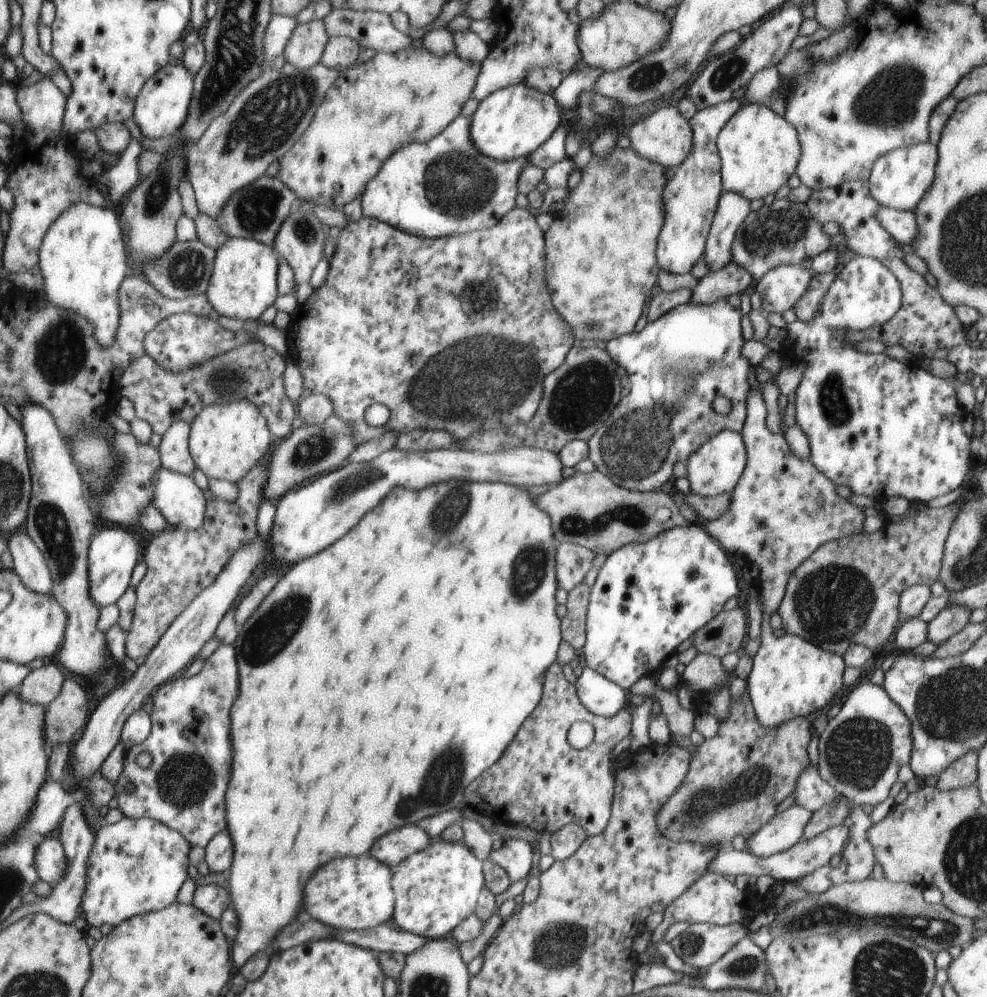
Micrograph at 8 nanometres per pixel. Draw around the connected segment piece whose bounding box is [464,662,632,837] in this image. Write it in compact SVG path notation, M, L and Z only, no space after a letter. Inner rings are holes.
M557 662L550 665L546 671L543 684L543 694L538 706L534 712L524 720L524 724L520 726L518 732L514 735L514 740L508 744L508 748L504 750L502 756L492 765L487 768L478 778L468 785L464 791L464 800L490 800L490 806L494 812L502 812L504 822L516 822L520 824L520 800L522 800L522 792L530 792L530 800L532 804L538 804L540 808L548 808L550 818L540 818L538 828L546 828L548 833L554 833L554 830L560 830L566 826L568 822L576 822L584 828L588 837L602 834L608 824L611 815L611 802L615 791L615 779L612 776L612 763L610 760L612 750L618 742L630 736L632 732L632 715L631 707L624 706L620 708L614 716L604 717L598 716L589 710L586 710L576 692L576 687L569 683L562 668ZM575 722L589 722L595 730L592 744L585 749L572 748L568 744L567 734L570 726Z

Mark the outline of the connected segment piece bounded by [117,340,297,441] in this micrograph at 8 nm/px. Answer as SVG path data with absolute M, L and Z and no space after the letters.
M252 340L233 348L230 352L208 360L184 372L170 372L158 361L146 354L134 360L117 384L121 396L134 404L135 416L146 420L152 432L162 436L173 423L186 421L192 426L194 419L206 407L228 404L236 400L250 400L258 406L274 436L281 441L292 434L292 422L296 418L293 402L286 396L283 374L287 357L280 356L274 348L262 341Z

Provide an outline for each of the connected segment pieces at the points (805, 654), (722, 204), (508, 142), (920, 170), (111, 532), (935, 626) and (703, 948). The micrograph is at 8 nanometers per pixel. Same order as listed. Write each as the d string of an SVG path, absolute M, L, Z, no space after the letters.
M761 610L761 645L757 654L752 658L753 667L747 677L747 692L751 698L754 712L762 726L774 728L799 717L813 717L818 710L822 710L844 686L842 675L846 668L842 655L824 650L814 643L808 642L800 636L786 633L776 637L770 627L770 614Z
M722 192L704 247L710 273L732 263L734 234L750 214L750 200L735 192Z
M526 83L513 85L494 93L478 104L470 122L470 138L478 152L492 160L514 160L529 156L552 136L560 124L560 107L553 94L545 94Z
M929 140L906 148L897 148L880 156L874 163L869 178L872 198L882 206L903 211L914 211L934 184L938 150Z
M105 523L105 525L100 526L97 535L93 538L89 560L90 583L93 584L94 604L98 604L98 608L108 607L108 604L116 603L124 595L128 584L130 584L132 570L138 564L140 542L128 530L130 528Z
M949 604L932 622L928 623L928 641L943 643L958 634L970 619L970 610L958 604Z
M694 923L676 936L671 945L686 964L708 968L747 934L747 926L741 923L728 925Z

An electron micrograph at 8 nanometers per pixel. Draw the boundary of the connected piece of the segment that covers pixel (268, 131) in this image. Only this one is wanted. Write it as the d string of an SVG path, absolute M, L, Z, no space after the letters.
M287 62L282 70L268 68L238 94L225 114L218 116L210 124L209 130L198 140L198 144L186 144L184 152L190 152L190 157L187 159L188 170L184 178L188 179L194 189L199 212L217 219L234 194L256 182L272 162L281 159L296 144L298 137L306 132L326 92L338 80L340 74L342 72L327 68L321 63L309 70L297 70Z

